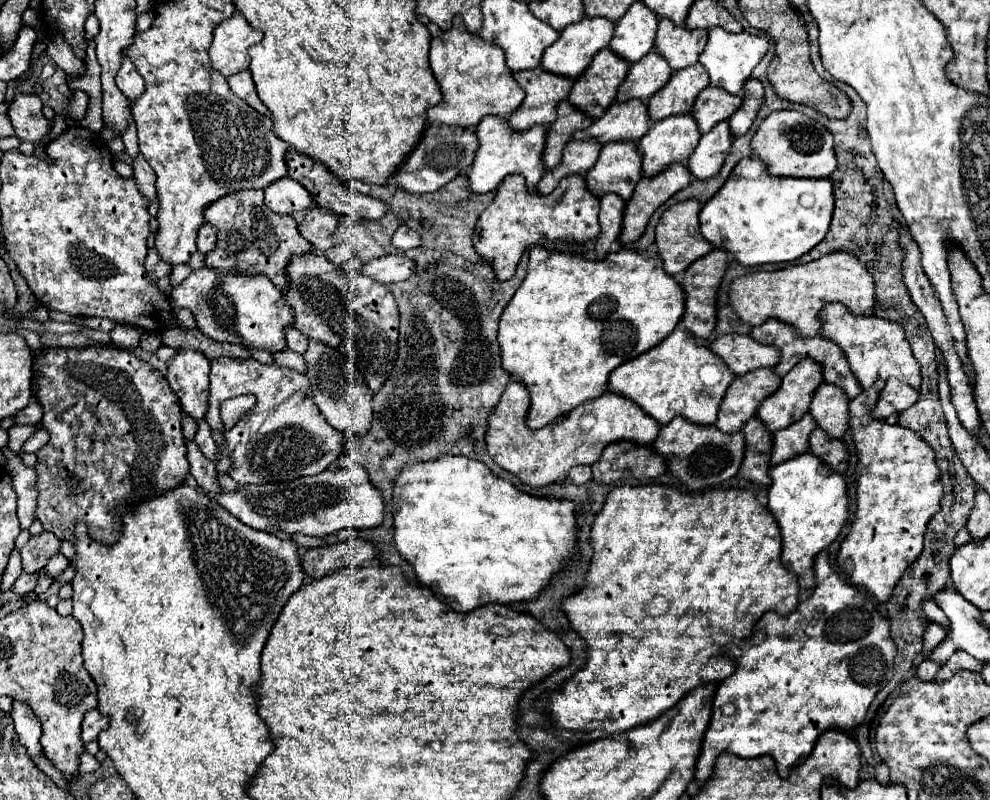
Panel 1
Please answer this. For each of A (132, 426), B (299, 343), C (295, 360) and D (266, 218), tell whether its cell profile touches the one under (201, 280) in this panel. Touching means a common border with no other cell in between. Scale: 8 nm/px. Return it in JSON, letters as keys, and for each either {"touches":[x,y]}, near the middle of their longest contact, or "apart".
{"A":"apart","B":{"touches":[284,334]},"C":{"touches":[278,350]},"D":{"touches":[246,274]}}

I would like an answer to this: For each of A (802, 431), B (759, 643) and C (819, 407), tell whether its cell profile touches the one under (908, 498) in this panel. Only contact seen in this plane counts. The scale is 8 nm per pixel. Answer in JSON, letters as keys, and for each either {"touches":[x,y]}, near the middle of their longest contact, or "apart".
{"A":"apart","B":{"touches":[860,588]},"C":{"touches":[848,417]}}

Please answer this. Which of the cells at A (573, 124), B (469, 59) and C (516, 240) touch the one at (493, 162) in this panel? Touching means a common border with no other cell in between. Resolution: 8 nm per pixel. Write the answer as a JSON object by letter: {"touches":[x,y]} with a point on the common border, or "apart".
{"A":{"touches":[543,148]},"B":{"touches":[491,115]},"C":{"touches":[519,175]}}

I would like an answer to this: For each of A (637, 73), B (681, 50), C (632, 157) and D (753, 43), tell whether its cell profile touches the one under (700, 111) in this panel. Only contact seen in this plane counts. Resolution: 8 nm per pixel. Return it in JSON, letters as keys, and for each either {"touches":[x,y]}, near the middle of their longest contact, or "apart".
{"A":"apart","B":"apart","C":"apart","D":{"touches":[724,89]}}

